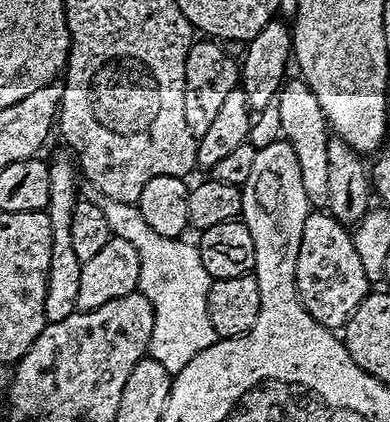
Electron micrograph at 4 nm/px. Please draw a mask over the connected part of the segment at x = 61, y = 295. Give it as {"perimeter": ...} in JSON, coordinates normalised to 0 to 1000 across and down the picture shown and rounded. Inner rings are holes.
{"perimeter":[[[182,382],[133,384],[123,396],[128,408],[128,474],[118,500],[133,543],[133,585],[128,588],[128,635],[118,664],[118,711],[113,713],[115,765],[169,758],[169,749],[197,742],[200,664],[210,664],[210,626],[185,585],[179,562],[179,519],[190,512],[190,493],[200,476],[195,462],[197,405]]]}

